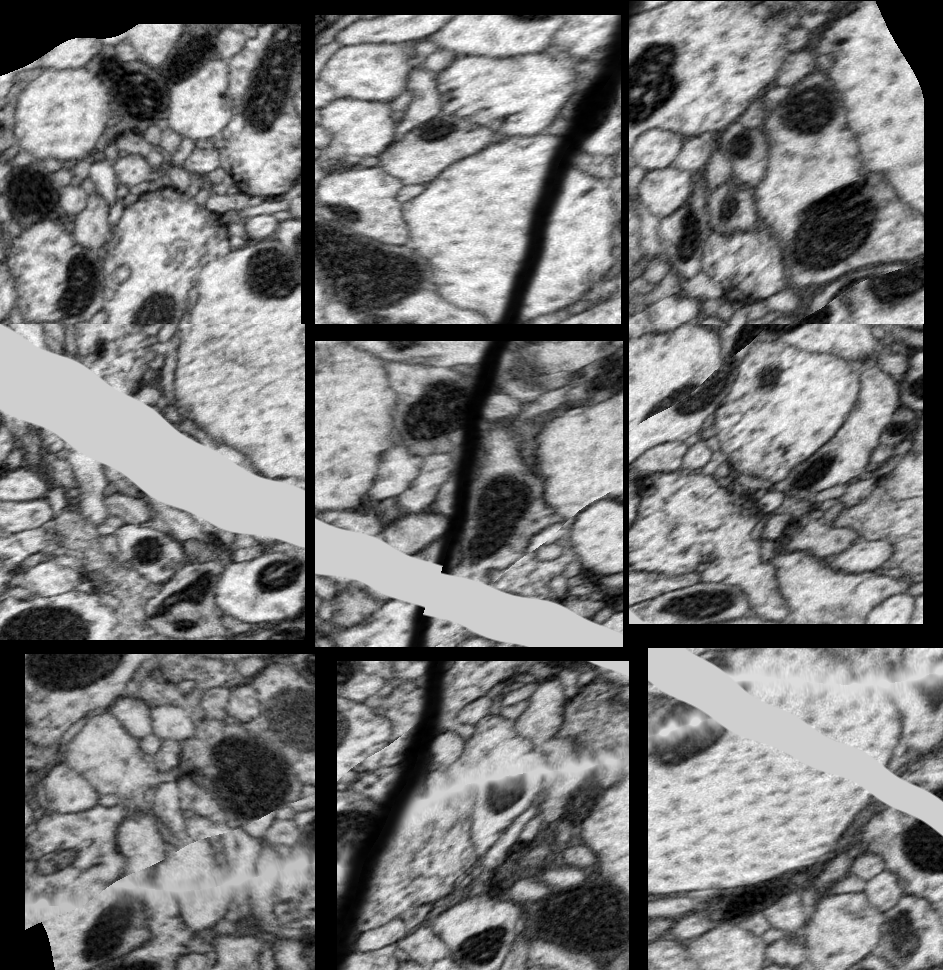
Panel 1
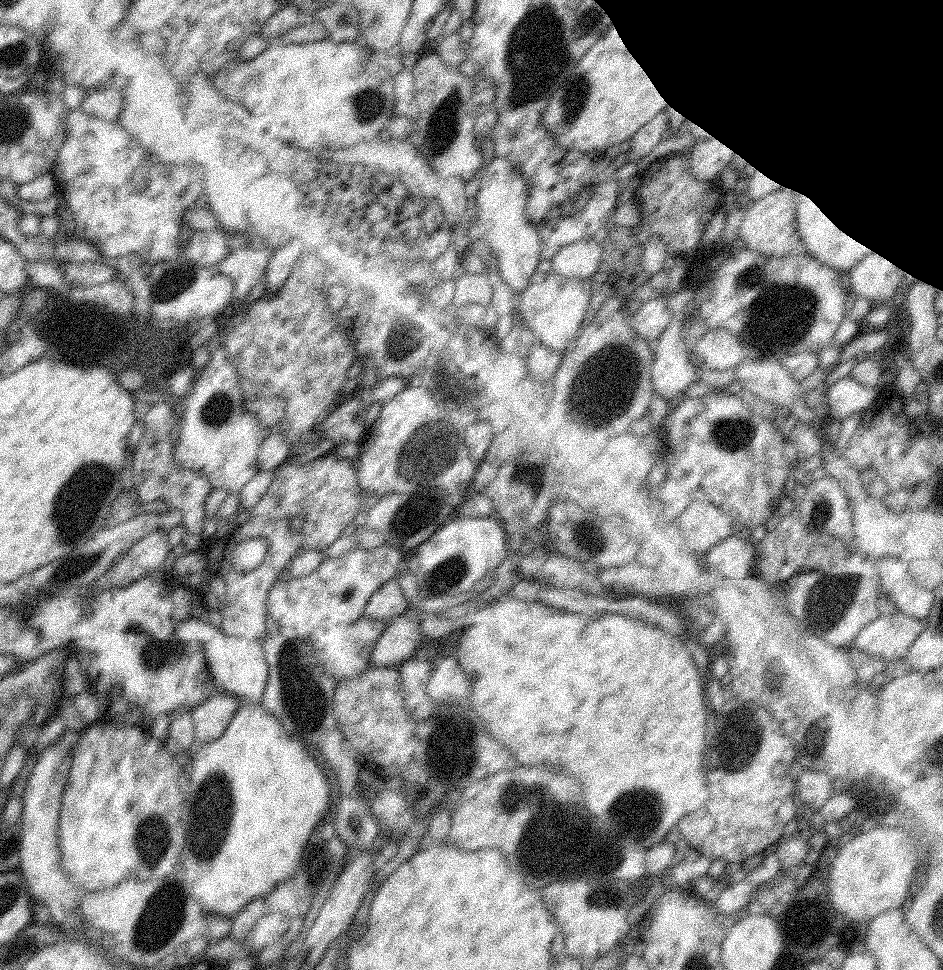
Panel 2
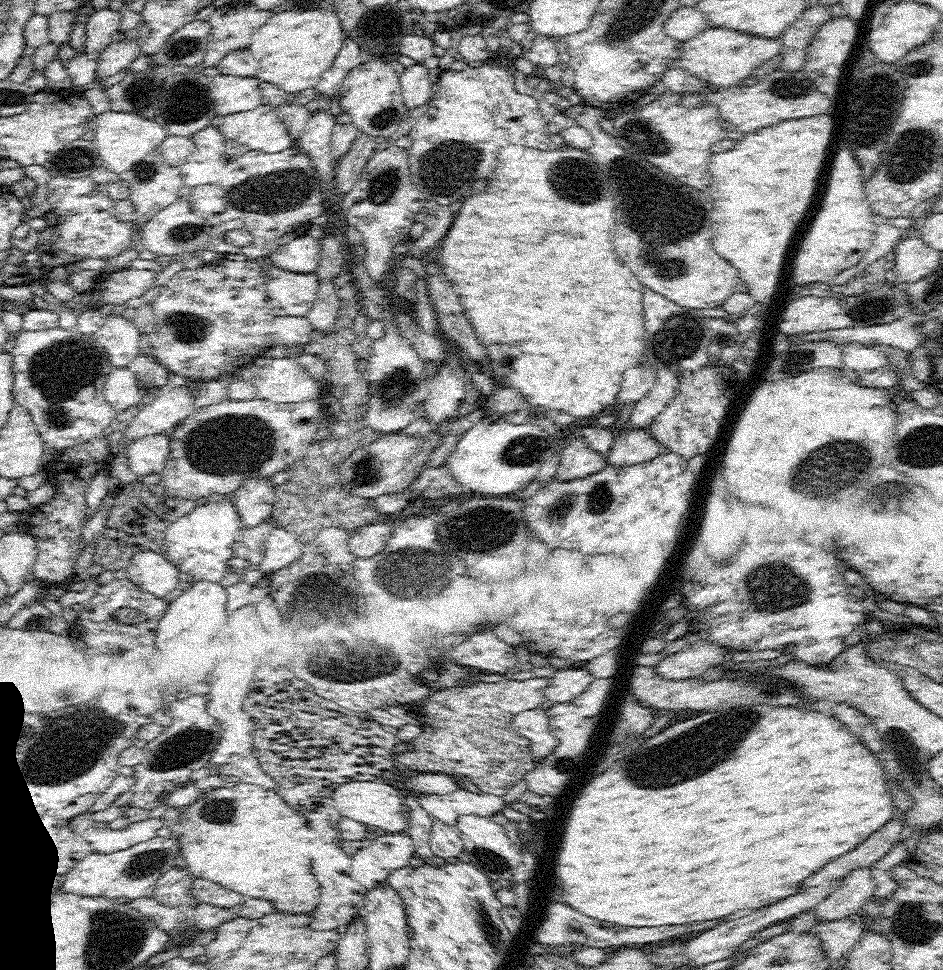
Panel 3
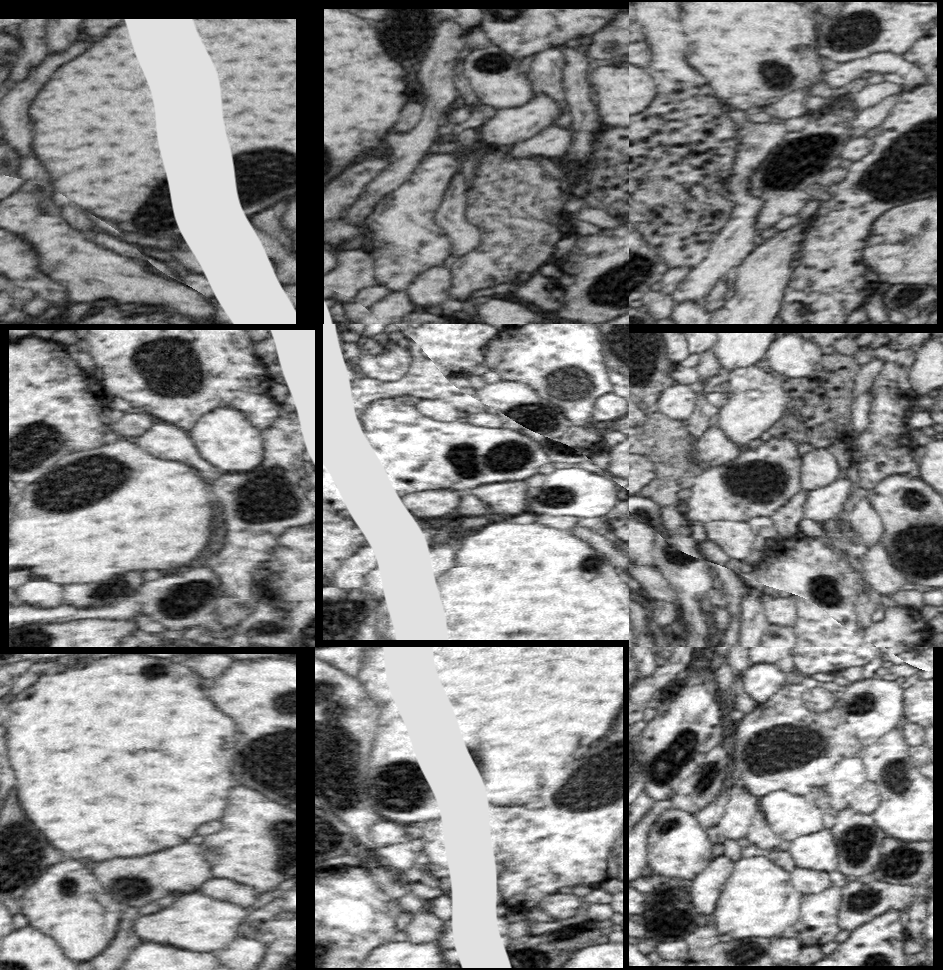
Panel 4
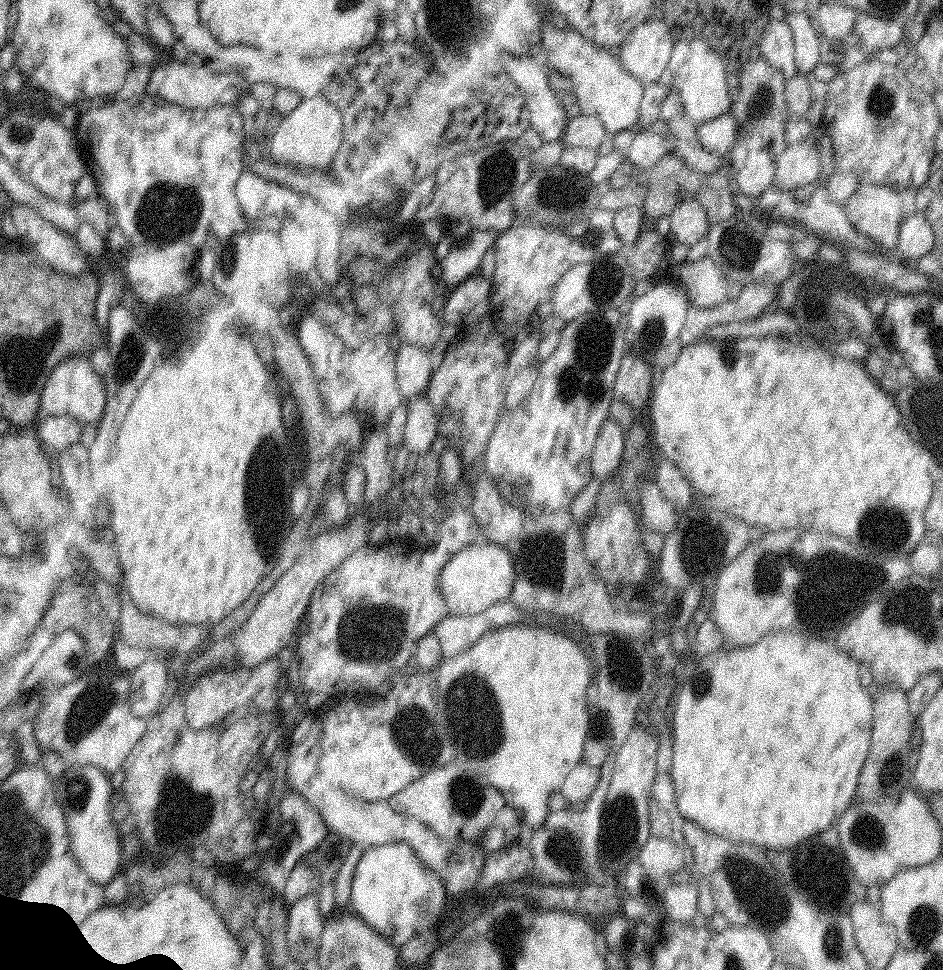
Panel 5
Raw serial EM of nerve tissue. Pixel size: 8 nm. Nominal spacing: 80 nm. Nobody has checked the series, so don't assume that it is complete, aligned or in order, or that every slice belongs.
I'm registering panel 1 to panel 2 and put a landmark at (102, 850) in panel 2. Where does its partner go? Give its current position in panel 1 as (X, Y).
(815, 386)

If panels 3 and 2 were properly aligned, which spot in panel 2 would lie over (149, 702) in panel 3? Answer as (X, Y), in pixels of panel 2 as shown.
(504, 146)

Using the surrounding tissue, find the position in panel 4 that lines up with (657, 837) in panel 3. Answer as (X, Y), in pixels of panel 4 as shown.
(270, 95)

